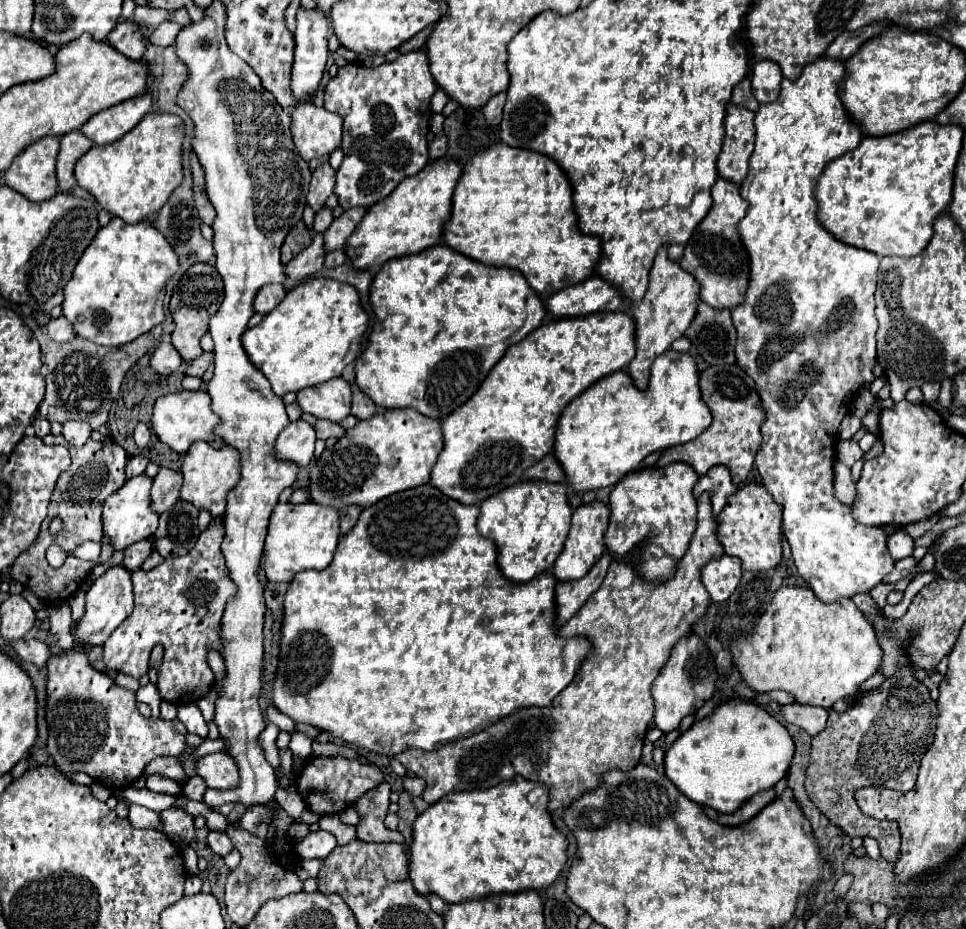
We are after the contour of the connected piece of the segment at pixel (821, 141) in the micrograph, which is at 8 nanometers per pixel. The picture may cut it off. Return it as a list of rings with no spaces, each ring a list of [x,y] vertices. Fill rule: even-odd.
[[[821,57],[809,65],[803,67],[801,75],[797,81],[789,81],[783,79],[781,83],[781,93],[777,97],[777,101],[773,103],[765,103],[759,107],[759,111],[755,113],[755,151],[749,159],[749,175],[741,185],[741,195],[743,199],[749,201],[749,213],[739,221],[737,229],[741,235],[743,245],[749,251],[751,257],[751,281],[749,281],[749,289],[747,289],[747,299],[743,305],[739,305],[737,309],[731,311],[733,315],[733,323],[737,327],[737,365],[741,369],[745,369],[757,383],[757,393],[761,397],[761,407],[767,413],[767,419],[761,427],[763,431],[763,445],[755,457],[755,467],[763,479],[765,489],[773,495],[775,503],[783,507],[783,535],[789,541],[791,553],[793,553],[793,561],[797,567],[797,573],[805,579],[805,583],[815,591],[815,595],[823,601],[823,603],[837,603],[841,599],[851,599],[853,595],[859,593],[869,593],[873,587],[877,587],[885,575],[889,575],[893,571],[893,557],[887,549],[887,533],[881,527],[865,527],[859,525],[857,521],[853,521],[851,517],[851,507],[839,503],[833,497],[833,459],[835,459],[835,445],[837,445],[837,429],[841,425],[841,419],[851,411],[851,399],[859,387],[863,387],[863,383],[873,383],[875,375],[873,375],[873,365],[875,365],[875,331],[877,331],[877,317],[875,317],[875,285],[877,285],[877,267],[879,267],[879,257],[871,251],[861,251],[857,247],[845,245],[839,239],[835,239],[827,229],[823,229],[823,225],[819,223],[819,215],[817,215],[817,199],[815,199],[815,191],[817,191],[817,179],[821,177],[825,165],[837,157],[841,157],[843,153],[855,149],[861,139],[863,139],[863,129],[857,121],[853,121],[845,109],[845,105],[841,103],[841,97],[837,95],[841,83],[845,79],[845,63],[843,61],[829,61],[829,57]]]

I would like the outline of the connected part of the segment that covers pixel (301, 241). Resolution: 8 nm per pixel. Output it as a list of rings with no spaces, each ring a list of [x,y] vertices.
[[[299,221],[287,235],[285,239],[285,245],[281,247],[281,261],[283,263],[289,263],[289,259],[293,259],[295,255],[299,255],[309,243],[311,243],[313,235],[311,231],[305,227],[303,221]]]

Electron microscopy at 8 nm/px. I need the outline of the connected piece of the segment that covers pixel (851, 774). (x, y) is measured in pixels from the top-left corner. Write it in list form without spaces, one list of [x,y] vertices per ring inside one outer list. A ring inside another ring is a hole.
[[[901,667],[899,673],[889,677],[879,689],[865,691],[861,695],[859,705],[849,707],[845,713],[835,713],[833,709],[829,711],[827,727],[813,737],[811,763],[807,767],[807,781],[805,781],[811,801],[821,809],[823,815],[831,819],[831,823],[839,825],[851,837],[877,839],[881,847],[881,857],[891,863],[895,863],[899,855],[899,845],[901,845],[899,825],[895,821],[877,821],[869,815],[863,815],[861,809],[857,807],[855,793],[867,785],[879,785],[885,789],[907,793],[915,785],[921,757],[935,739],[939,709],[937,709],[937,703],[929,697],[929,689],[909,673],[911,673],[909,667]]]

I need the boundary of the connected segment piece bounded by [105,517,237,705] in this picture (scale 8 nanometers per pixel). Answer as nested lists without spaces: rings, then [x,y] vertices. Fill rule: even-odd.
[[[215,517],[209,527],[201,531],[195,547],[187,555],[165,559],[151,571],[133,571],[135,609],[105,641],[105,665],[135,679],[147,673],[151,649],[161,643],[165,647],[165,657],[159,667],[157,689],[165,701],[177,705],[181,705],[181,701],[199,701],[215,683],[207,653],[209,649],[221,651],[223,609],[237,593],[221,551],[223,531],[223,517]]]

